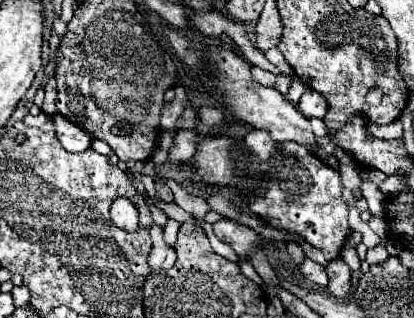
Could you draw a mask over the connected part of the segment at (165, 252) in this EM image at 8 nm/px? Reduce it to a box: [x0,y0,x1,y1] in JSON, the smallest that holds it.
[149,223,177,271]

